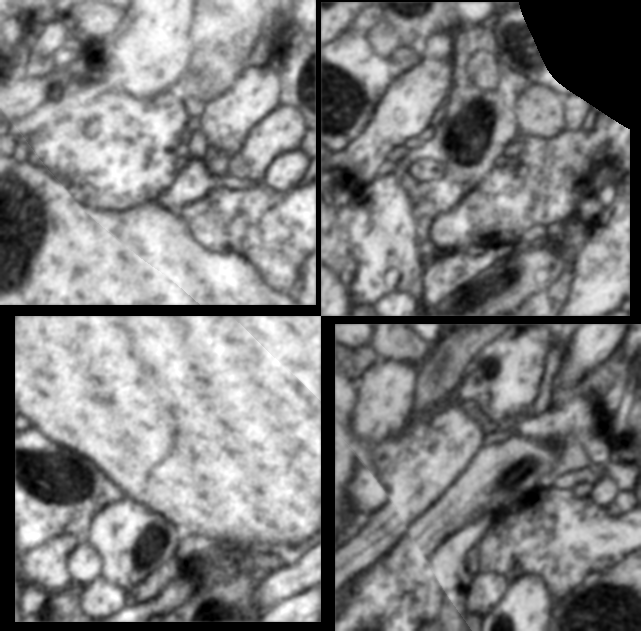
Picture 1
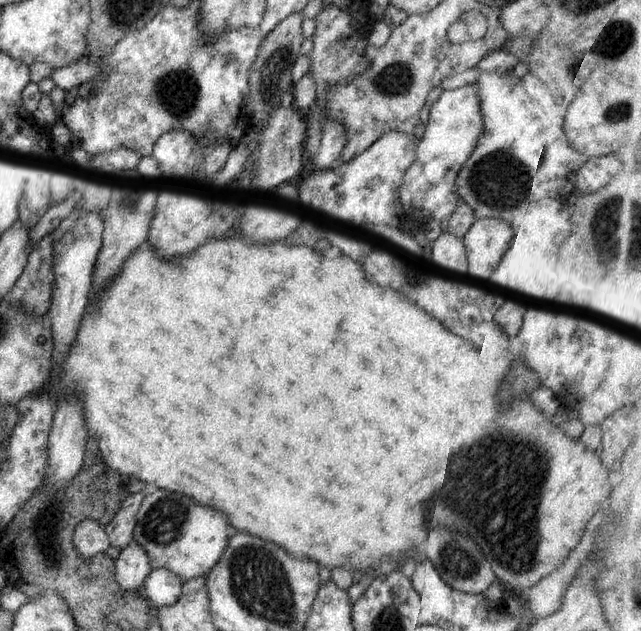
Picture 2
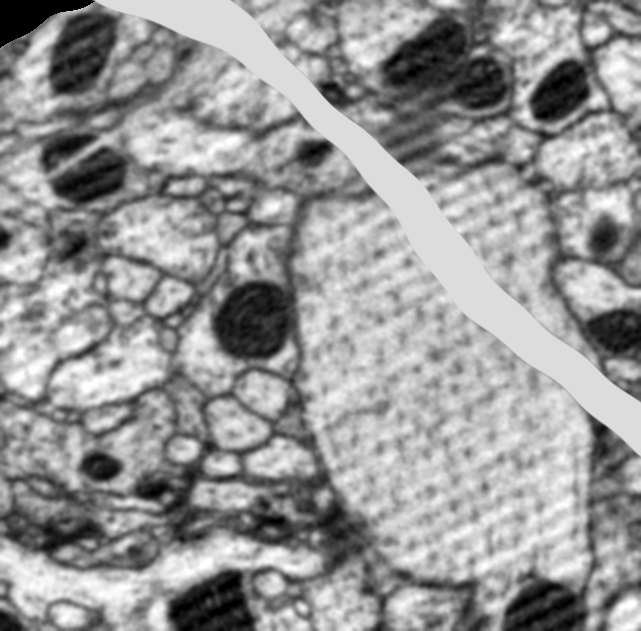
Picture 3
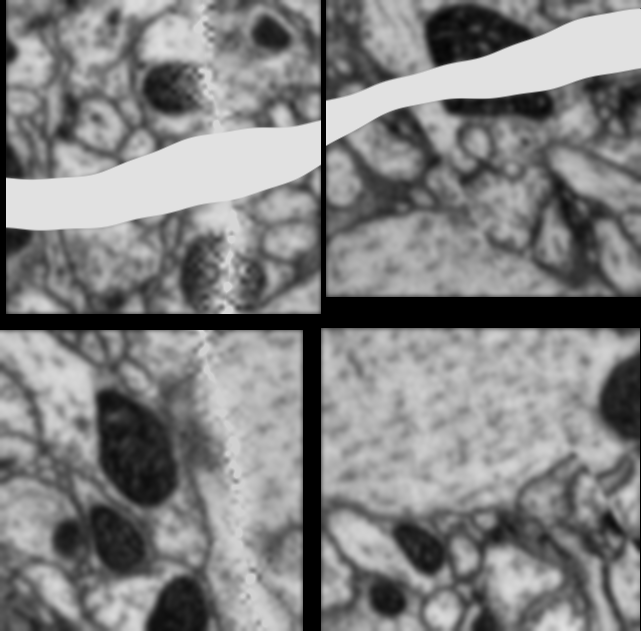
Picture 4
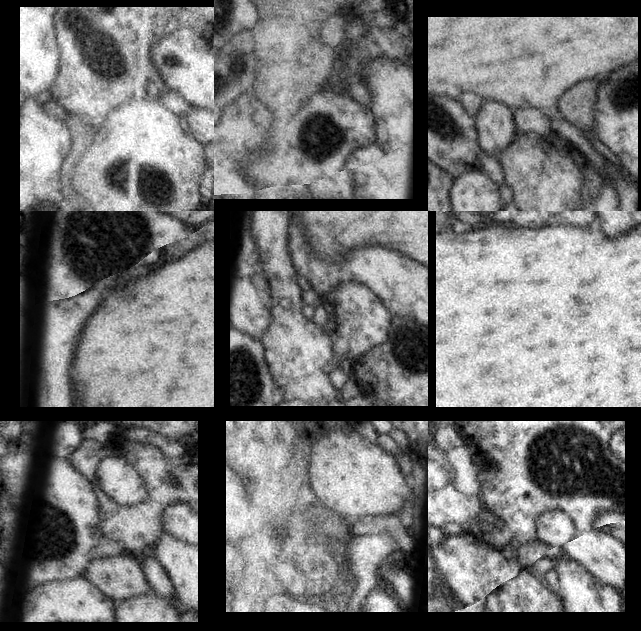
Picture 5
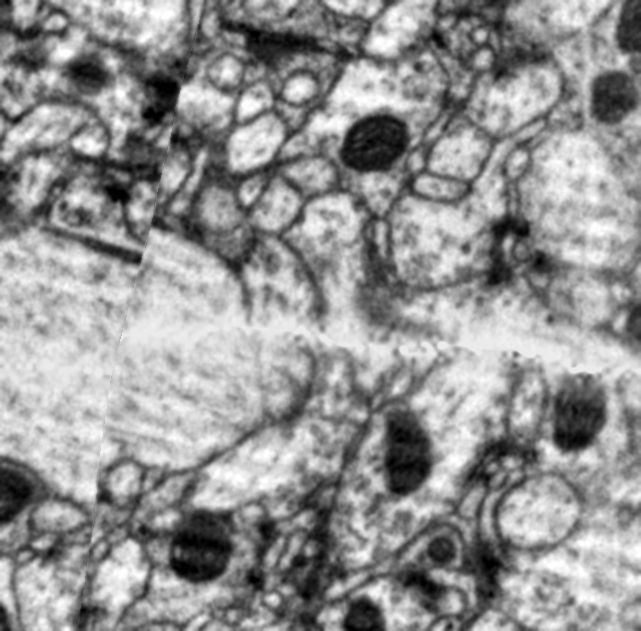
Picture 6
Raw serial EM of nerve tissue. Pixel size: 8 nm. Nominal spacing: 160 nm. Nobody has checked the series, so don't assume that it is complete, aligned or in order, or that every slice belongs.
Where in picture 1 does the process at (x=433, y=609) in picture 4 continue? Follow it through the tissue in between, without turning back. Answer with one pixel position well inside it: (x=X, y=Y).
(x=83, y=562)

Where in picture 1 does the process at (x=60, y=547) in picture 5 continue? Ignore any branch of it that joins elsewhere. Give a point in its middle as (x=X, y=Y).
(x=406, y=107)

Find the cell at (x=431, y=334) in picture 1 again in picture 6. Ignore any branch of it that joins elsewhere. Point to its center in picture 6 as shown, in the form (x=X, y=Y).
(x=259, y=98)

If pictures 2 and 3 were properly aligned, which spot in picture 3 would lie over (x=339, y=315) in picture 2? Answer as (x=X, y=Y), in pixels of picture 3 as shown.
(x=330, y=347)

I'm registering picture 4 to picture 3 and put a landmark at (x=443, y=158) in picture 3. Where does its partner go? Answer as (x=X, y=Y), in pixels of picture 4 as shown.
(x=164, y=479)

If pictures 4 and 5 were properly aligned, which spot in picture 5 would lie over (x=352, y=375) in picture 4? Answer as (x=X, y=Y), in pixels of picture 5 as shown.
(x=209, y=354)

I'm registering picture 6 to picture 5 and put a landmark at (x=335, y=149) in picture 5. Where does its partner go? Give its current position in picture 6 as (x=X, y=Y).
(x=565, y=402)

